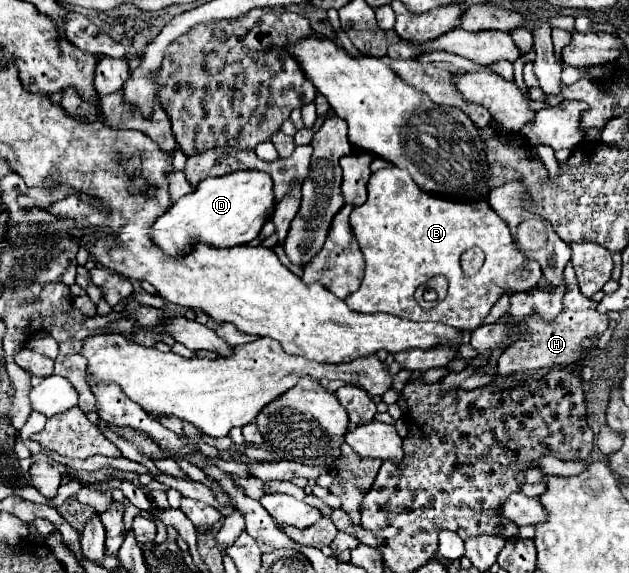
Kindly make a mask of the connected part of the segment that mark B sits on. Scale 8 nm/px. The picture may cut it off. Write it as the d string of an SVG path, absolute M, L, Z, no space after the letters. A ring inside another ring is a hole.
M389 166L371 174L367 182L367 192L369 192L367 202L359 208L353 208L349 216L351 230L357 242L361 244L361 252L365 258L365 272L363 272L361 286L357 292L345 298L345 304L355 312L385 312L385 314L395 314L399 318L407 318L413 322L441 322L457 330L471 332L483 324L493 304L503 294L529 290L537 286L537 282L543 276L539 264L527 258L521 250L517 250L507 224L491 210L487 202L473 202L469 206L469 204L443 200L439 196L431 196L413 182L407 170L401 170L397 166ZM473 246L485 252L485 264L475 276L465 276L459 266L459 256L463 254L463 250L469 250ZM437 274L443 274L449 280L449 292L445 300L439 302L435 308L423 310L415 302L413 292L417 290L419 284L427 282L431 276L437 276Z

